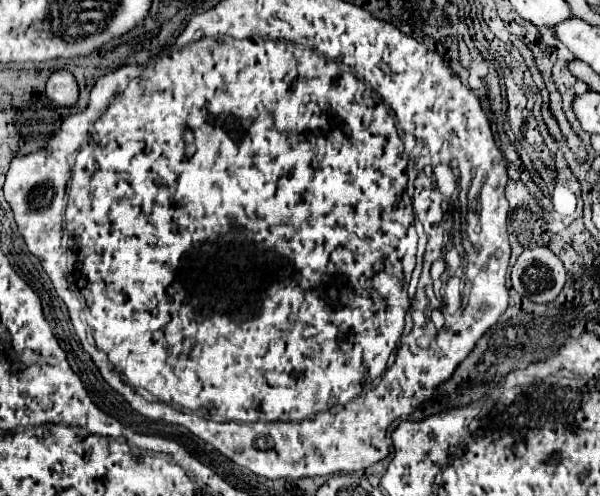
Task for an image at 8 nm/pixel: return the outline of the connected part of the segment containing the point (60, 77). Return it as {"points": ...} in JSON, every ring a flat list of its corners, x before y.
{"points":[[61,70,47,80,47,98,59,106,73,106,79,98,79,88,71,72]]}

